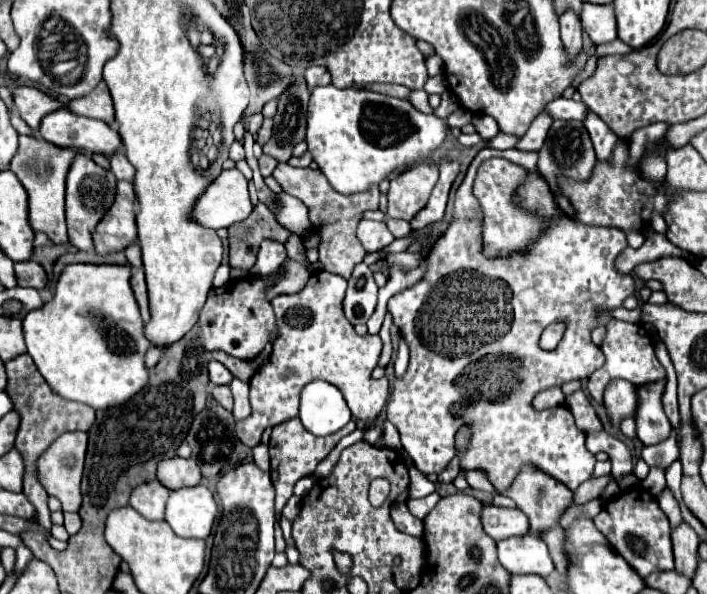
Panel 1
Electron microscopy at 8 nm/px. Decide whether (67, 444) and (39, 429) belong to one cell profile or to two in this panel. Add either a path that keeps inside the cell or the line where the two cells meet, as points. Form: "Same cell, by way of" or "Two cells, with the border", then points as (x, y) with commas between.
Two cells, with the border (49, 496), (38, 481), (36, 471), (37, 460), (64, 433), (74, 431), (87, 433)

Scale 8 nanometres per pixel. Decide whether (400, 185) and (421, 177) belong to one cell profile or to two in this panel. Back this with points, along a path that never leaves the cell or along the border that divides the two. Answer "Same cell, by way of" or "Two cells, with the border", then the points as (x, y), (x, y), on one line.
Same cell, by way of (410, 184)

